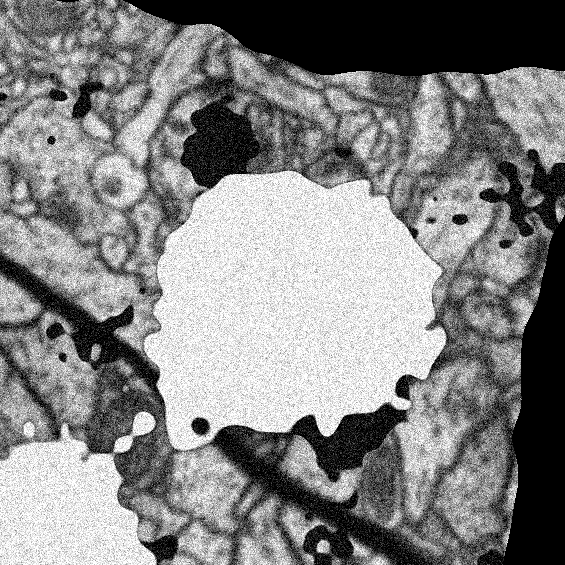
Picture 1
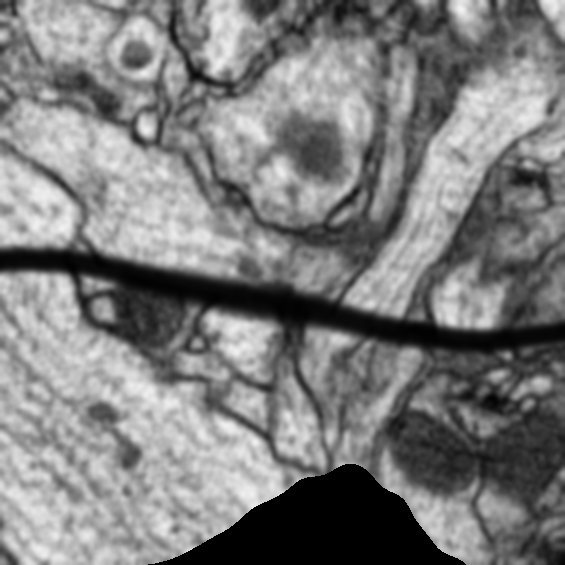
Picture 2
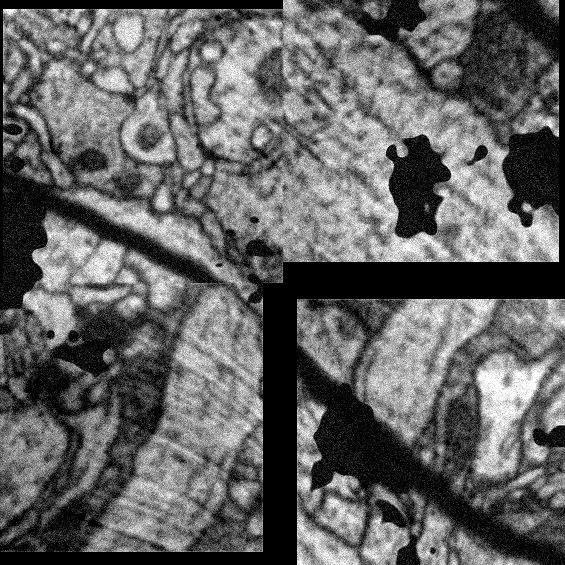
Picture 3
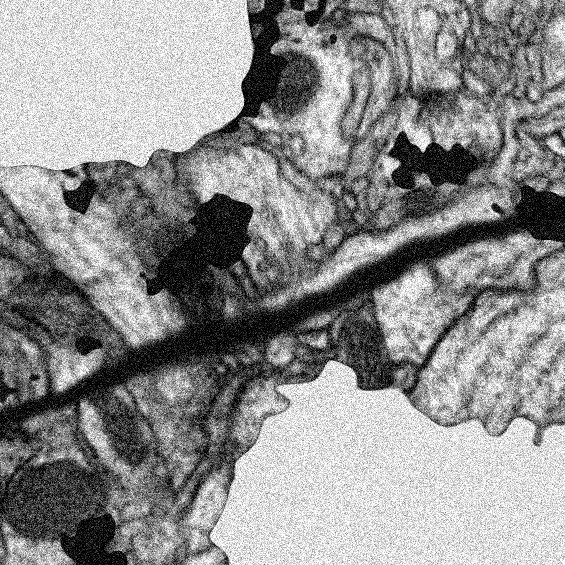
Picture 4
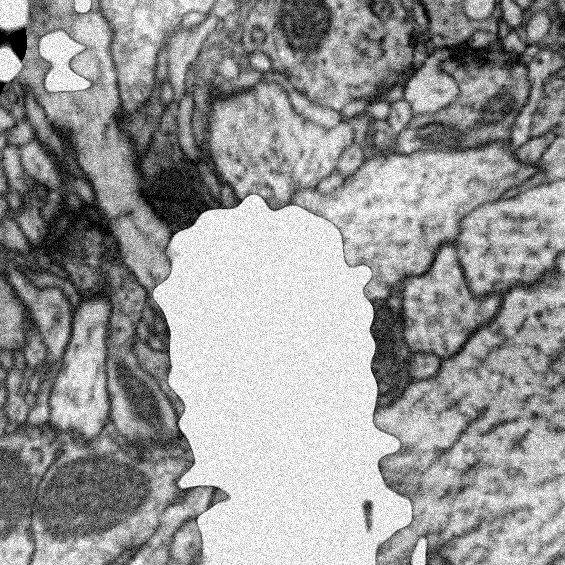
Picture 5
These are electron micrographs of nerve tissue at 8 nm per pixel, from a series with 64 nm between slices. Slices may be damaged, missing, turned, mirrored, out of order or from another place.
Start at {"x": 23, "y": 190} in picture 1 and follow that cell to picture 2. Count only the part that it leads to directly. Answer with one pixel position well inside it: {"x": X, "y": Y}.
{"x": 34, "y": 66}

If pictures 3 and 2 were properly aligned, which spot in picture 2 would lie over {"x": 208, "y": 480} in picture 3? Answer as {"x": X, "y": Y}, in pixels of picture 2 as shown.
{"x": 474, "y": 172}

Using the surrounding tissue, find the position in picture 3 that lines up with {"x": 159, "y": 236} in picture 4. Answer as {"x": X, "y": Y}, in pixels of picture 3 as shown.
{"x": 99, "y": 498}

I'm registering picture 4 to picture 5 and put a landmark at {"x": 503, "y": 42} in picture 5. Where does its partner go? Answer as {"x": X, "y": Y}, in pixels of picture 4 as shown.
{"x": 468, "y": 88}

